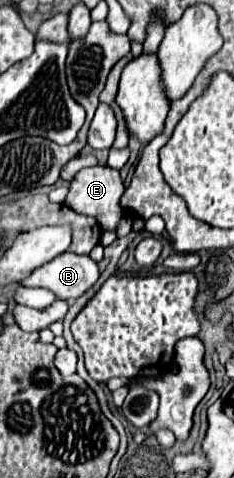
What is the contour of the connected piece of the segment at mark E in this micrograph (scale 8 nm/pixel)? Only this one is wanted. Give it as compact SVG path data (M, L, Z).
M91 166L83 168L75 174L75 178L69 184L69 194L65 198L65 204L77 210L79 214L93 216L107 232L115 232L119 220L123 218L125 210L121 208L121 194L125 192L124 182L119 178L117 170L111 170L109 166Z

